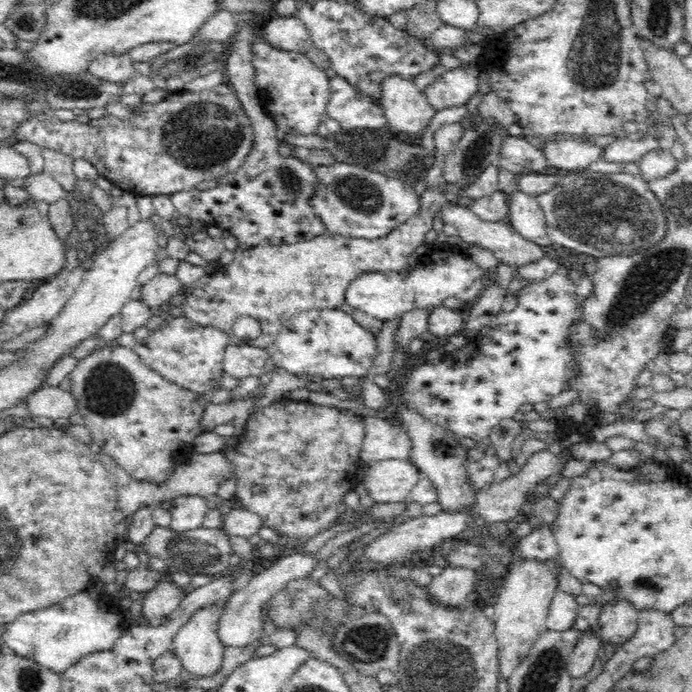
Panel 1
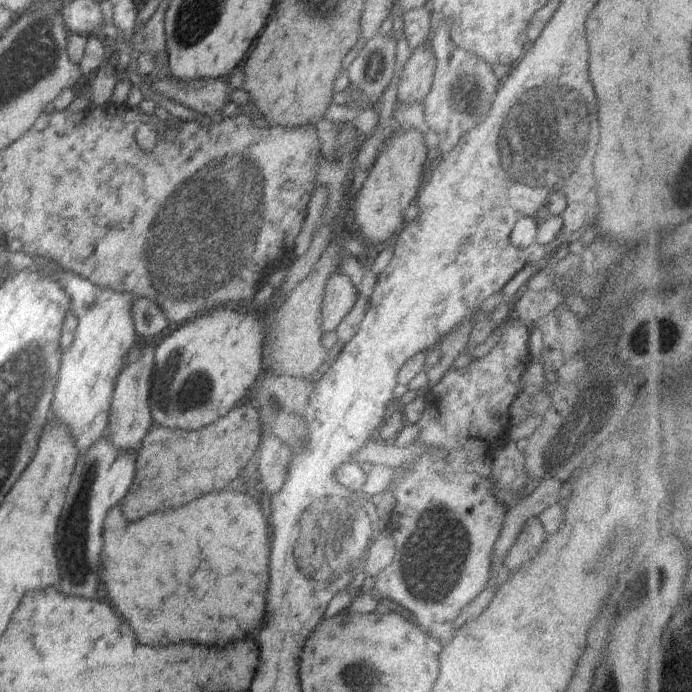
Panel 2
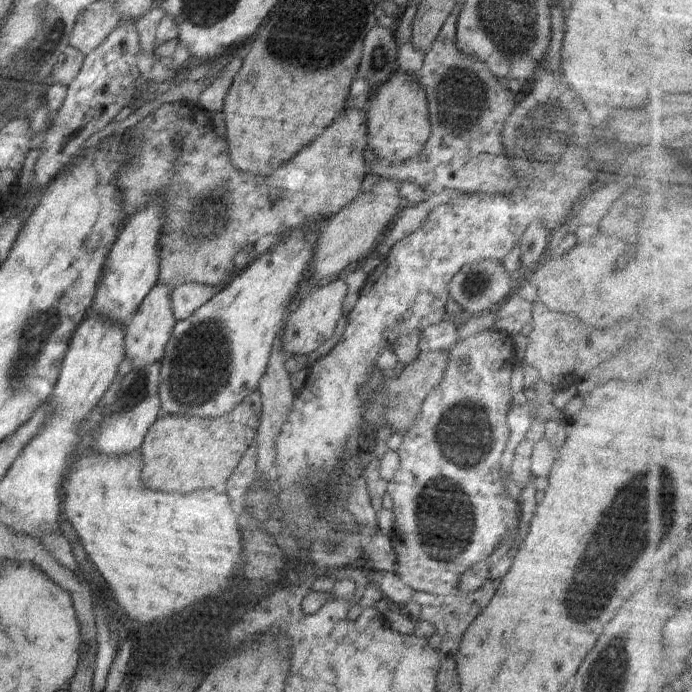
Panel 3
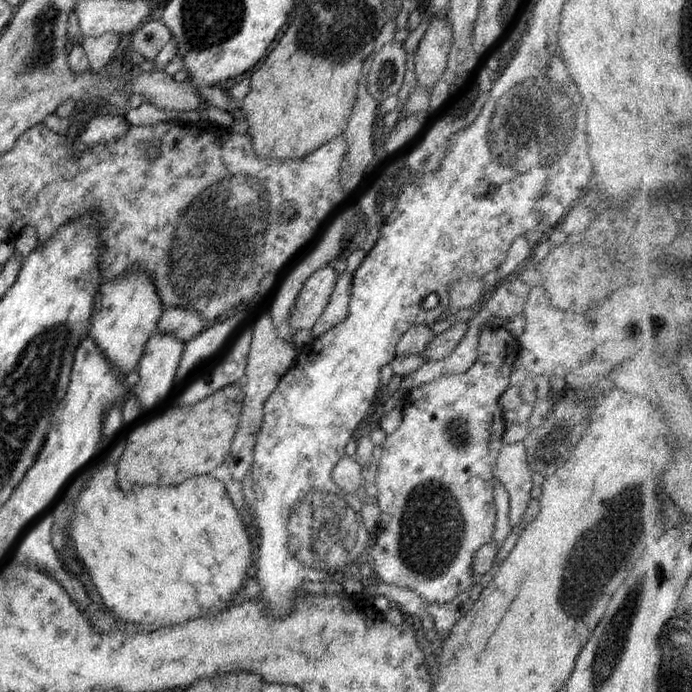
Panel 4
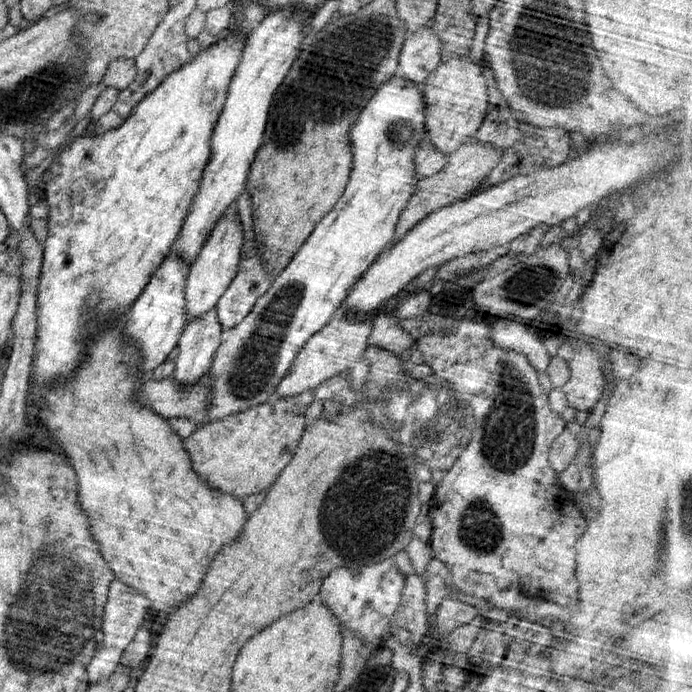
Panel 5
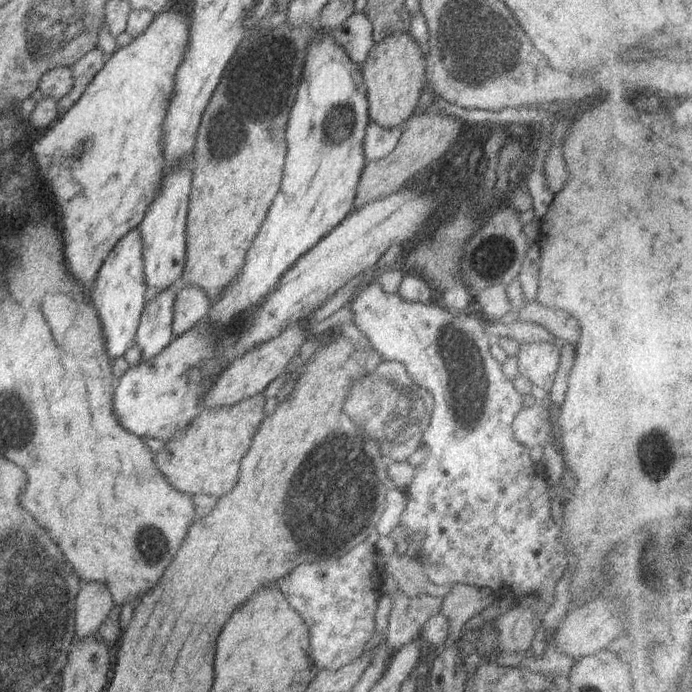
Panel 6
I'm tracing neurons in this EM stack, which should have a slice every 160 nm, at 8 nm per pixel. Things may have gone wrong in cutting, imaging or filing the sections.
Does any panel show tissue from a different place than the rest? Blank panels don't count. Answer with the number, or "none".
1

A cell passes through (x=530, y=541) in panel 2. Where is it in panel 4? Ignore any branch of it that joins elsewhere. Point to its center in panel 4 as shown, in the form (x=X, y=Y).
(x=512, y=469)

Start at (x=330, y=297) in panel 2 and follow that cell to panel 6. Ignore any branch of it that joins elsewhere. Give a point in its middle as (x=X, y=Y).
(x=250, y=375)

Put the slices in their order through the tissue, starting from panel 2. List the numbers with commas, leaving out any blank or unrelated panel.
2, 4, 3, 5, 6

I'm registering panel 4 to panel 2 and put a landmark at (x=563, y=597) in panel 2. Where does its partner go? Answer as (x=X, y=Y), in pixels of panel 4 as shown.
(x=559, y=593)

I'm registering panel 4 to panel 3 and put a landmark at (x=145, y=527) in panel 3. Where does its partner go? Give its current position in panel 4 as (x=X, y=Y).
(x=133, y=516)

